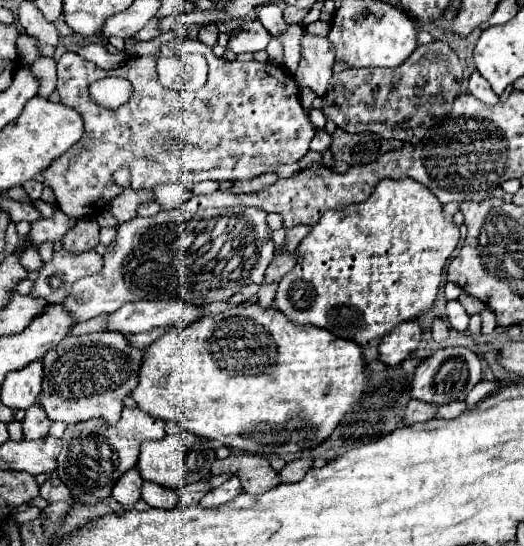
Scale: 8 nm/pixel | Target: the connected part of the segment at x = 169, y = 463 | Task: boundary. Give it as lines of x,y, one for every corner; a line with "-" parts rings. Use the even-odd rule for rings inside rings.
179,432
175,436
165,436
163,440
143,442
137,470
141,472
143,480
147,480
147,482
155,482
165,488
181,490
183,486
187,486
191,482
199,482
199,480
207,478
213,460
215,460
215,452
209,446
209,440
199,438
191,432

